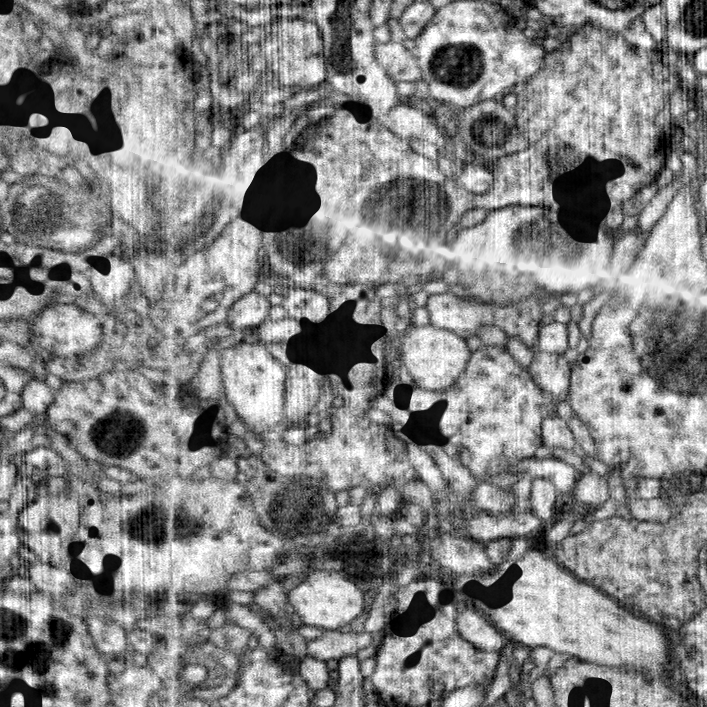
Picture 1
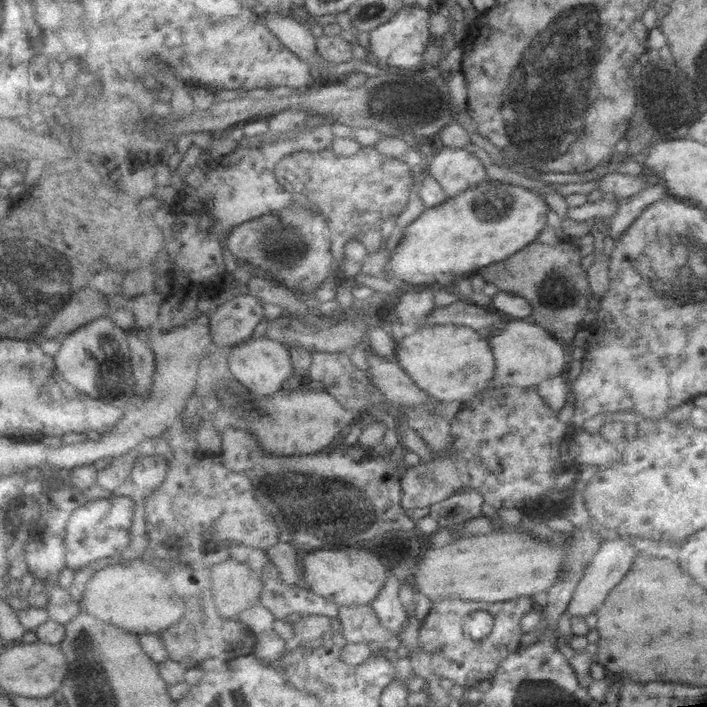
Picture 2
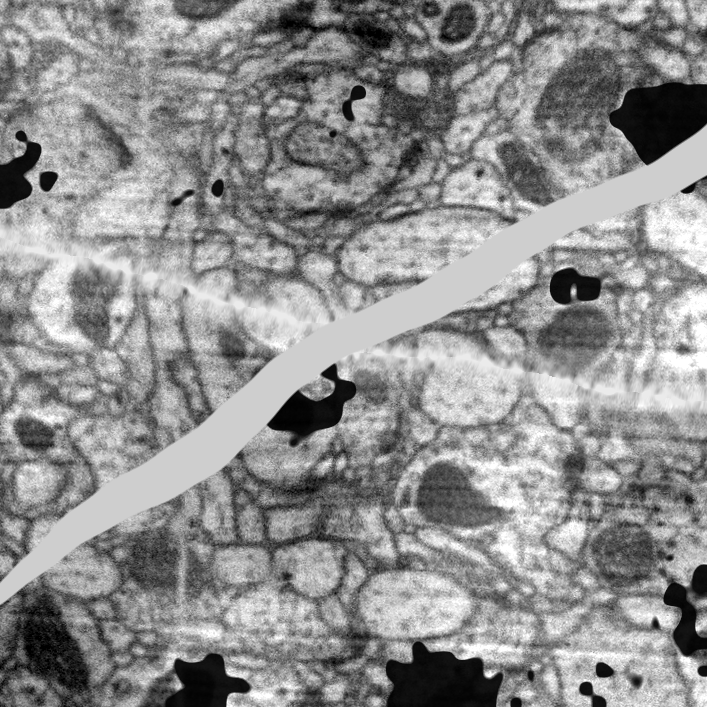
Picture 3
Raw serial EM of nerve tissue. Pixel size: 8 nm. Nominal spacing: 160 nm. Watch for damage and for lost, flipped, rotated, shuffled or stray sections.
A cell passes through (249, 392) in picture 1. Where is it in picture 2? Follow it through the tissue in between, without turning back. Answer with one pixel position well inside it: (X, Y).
(265, 365)

